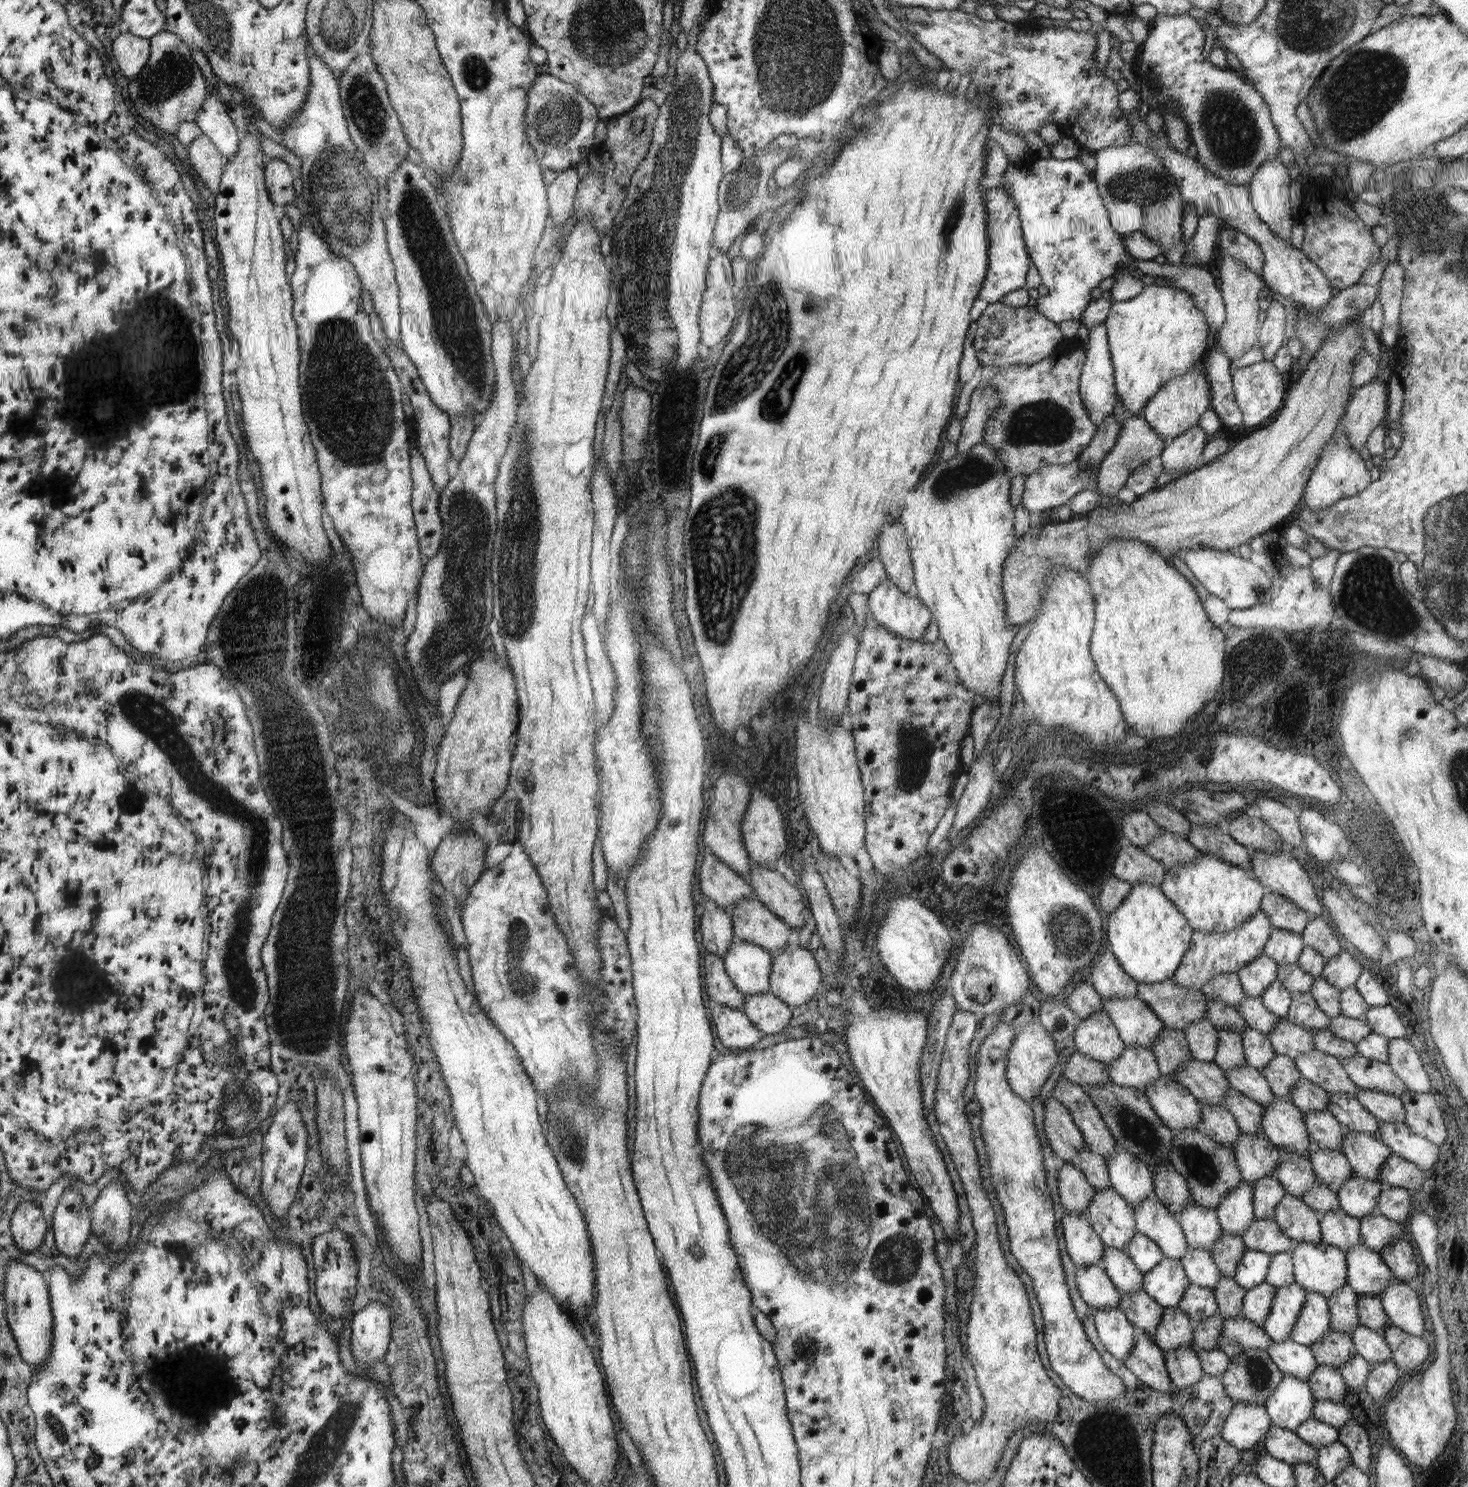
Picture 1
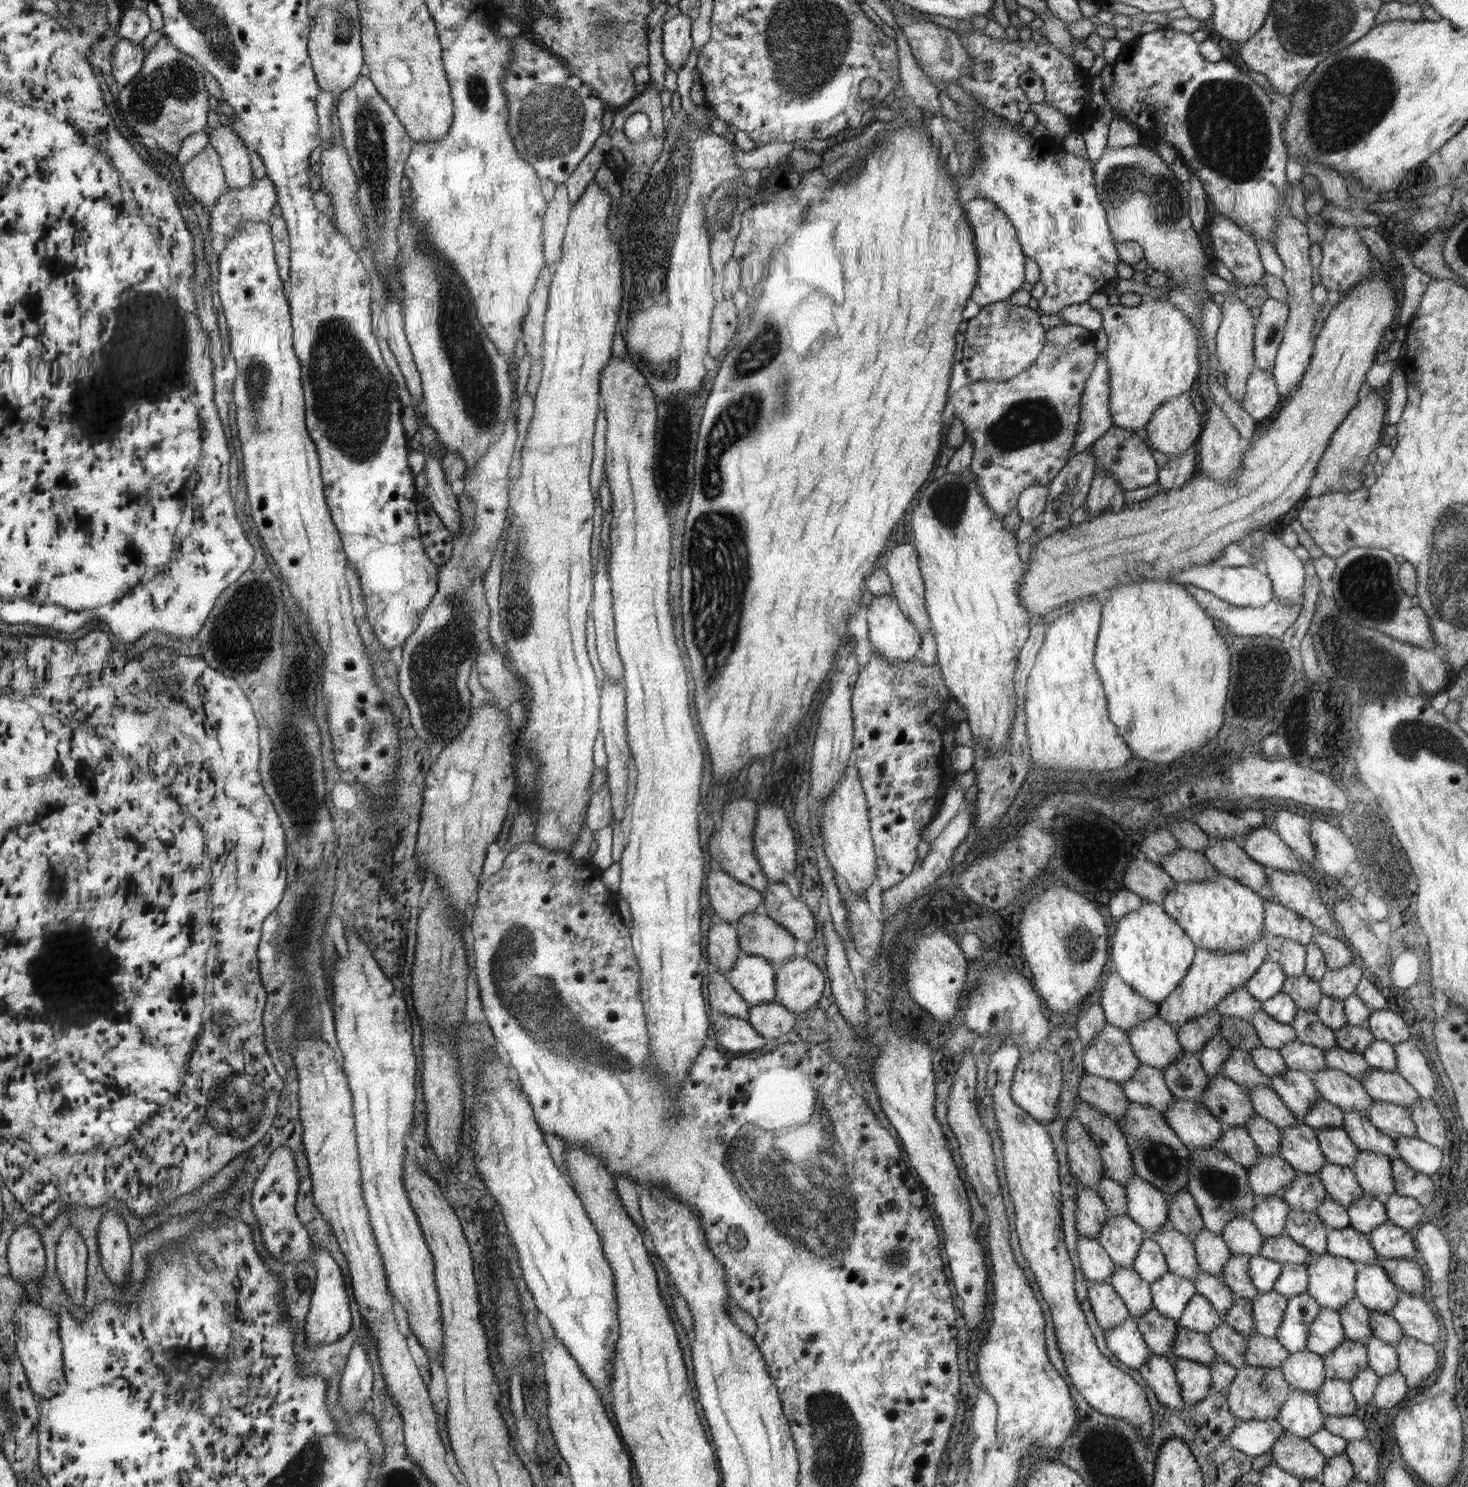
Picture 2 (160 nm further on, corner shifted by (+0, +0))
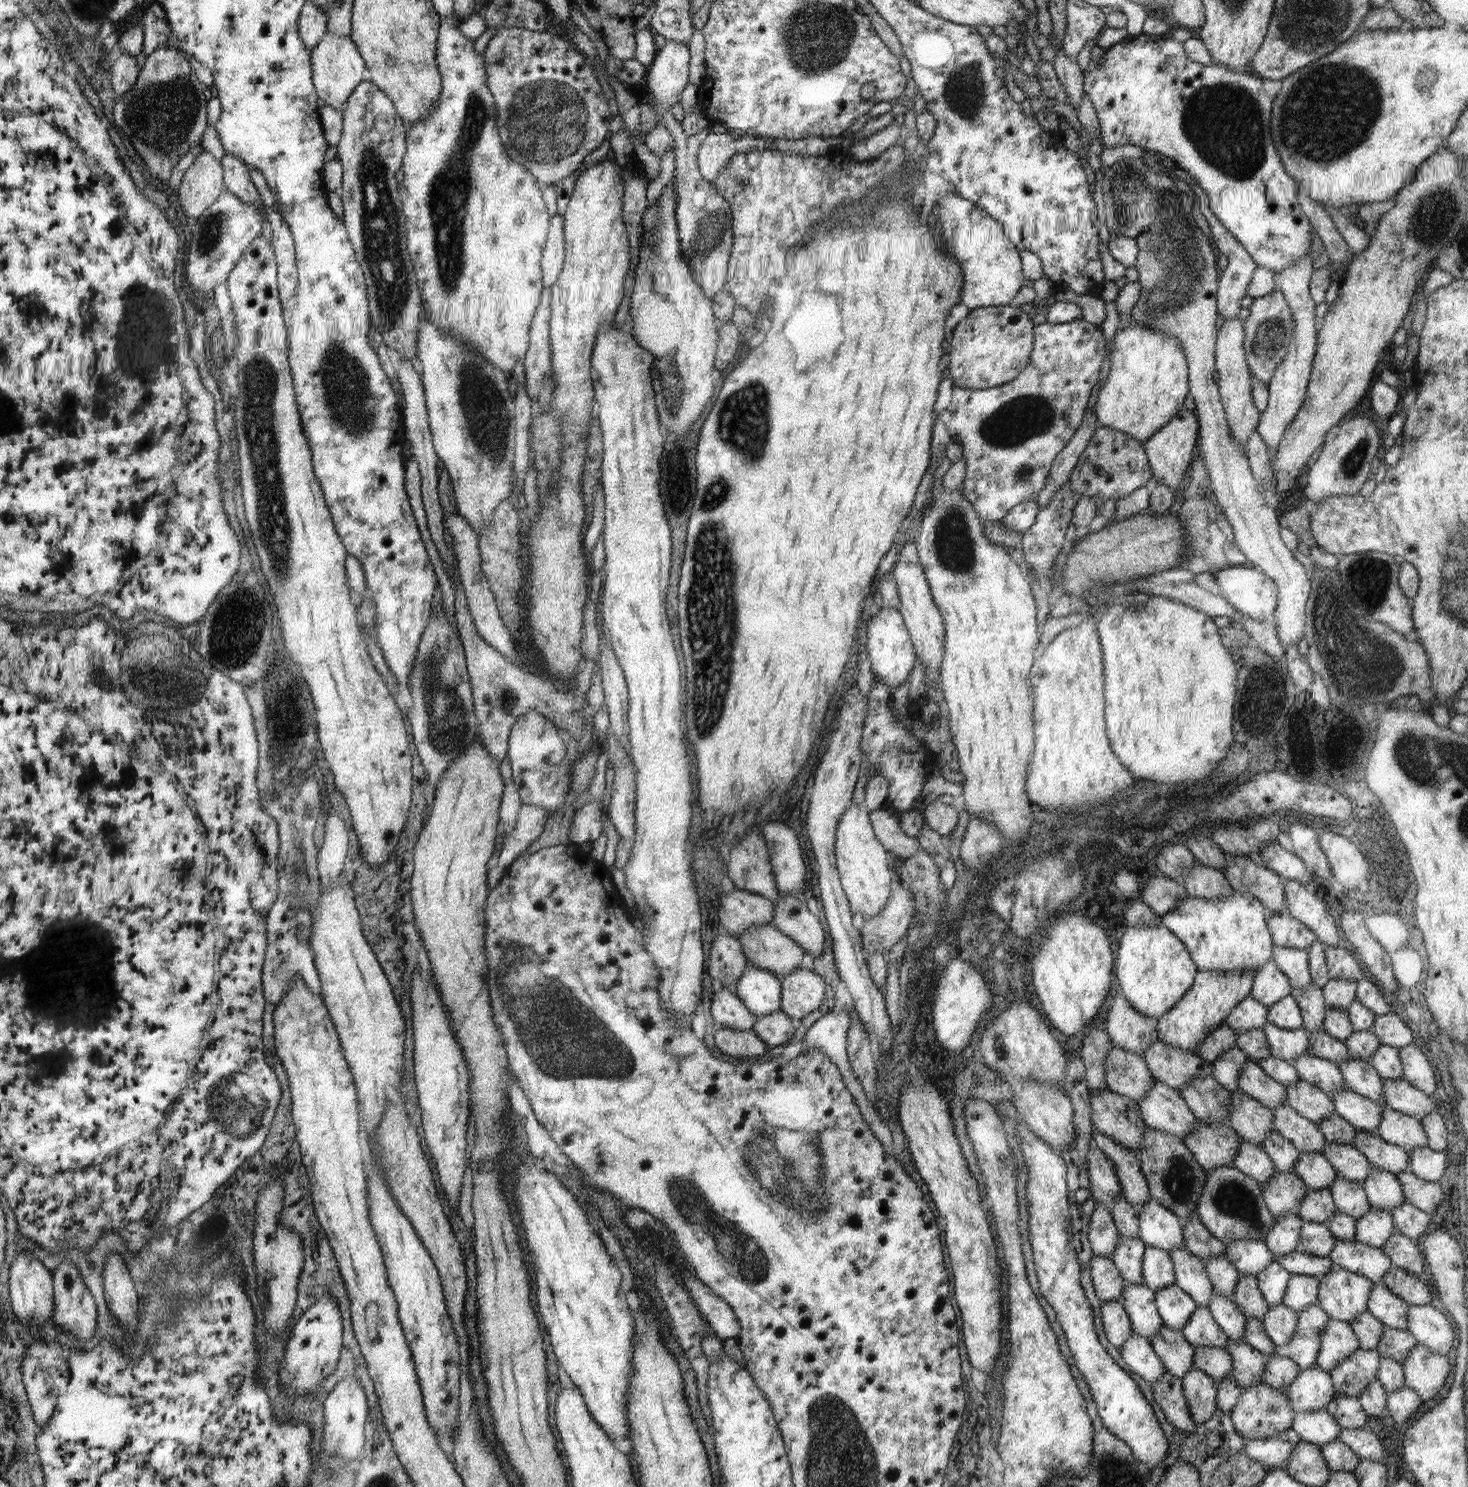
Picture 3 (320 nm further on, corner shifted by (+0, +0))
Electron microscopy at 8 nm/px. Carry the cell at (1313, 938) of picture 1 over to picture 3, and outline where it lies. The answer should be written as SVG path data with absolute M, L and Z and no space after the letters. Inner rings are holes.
M1346 944L1326 946L1324 952L1331 979L1359 981L1365 976L1357 960L1353 958L1352 949Z

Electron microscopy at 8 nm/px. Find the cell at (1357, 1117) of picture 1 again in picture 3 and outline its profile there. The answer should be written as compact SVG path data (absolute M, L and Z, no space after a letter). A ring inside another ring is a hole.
M1356 1129L1353 1144L1370 1162L1371 1166L1398 1174L1409 1167L1409 1152L1395 1144L1388 1144L1377 1134L1366 1134Z

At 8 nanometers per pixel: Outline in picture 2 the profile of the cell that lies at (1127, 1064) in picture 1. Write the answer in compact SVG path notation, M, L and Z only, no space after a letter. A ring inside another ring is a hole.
M1139 1063L1136 1074L1122 1084L1129 1102L1146 1104L1162 1113L1168 1110L1175 1102L1175 1096L1168 1088L1163 1071Z

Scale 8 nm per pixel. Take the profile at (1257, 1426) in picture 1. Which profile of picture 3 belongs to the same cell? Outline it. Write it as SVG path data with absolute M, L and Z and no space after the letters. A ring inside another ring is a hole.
M1288 1429L1270 1439L1248 1439L1242 1452L1263 1464L1268 1470L1286 1470L1288 1459L1300 1441L1300 1436L1294 1430Z

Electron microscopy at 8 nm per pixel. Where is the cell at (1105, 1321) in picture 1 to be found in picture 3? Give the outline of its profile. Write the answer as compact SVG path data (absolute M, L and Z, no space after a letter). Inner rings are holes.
M1133 1333L1118 1350L1127 1365L1126 1369L1131 1369L1150 1384L1162 1379L1167 1372L1148 1338Z

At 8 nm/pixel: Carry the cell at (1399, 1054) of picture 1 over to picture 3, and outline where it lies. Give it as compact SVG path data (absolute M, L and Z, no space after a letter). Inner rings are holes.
M1413 1043L1399 1049L1399 1057L1403 1064L1403 1076L1412 1086L1431 1096L1436 1092L1436 1074L1431 1063L1422 1050Z

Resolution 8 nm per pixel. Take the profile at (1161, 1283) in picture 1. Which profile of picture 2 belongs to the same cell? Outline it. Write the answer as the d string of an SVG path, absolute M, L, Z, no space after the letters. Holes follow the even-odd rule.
M1168 1271L1151 1284L1153 1308L1161 1315L1177 1321L1188 1301L1197 1293L1192 1281Z

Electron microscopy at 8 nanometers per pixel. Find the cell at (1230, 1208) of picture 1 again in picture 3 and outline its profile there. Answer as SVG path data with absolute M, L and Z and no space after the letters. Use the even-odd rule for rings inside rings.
M1245 1238L1245 1240L1231 1241L1226 1246L1225 1256L1239 1274L1256 1276L1274 1260L1264 1240Z

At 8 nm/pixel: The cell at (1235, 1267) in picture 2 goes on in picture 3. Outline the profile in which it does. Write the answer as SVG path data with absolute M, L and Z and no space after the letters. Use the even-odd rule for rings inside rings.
M1240 1274L1235 1291L1230 1297L1247 1319L1254 1317L1262 1321L1270 1307L1259 1291L1254 1275Z

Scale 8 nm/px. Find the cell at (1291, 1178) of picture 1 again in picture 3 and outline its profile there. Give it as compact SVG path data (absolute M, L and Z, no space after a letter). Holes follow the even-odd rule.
M1329 1189L1320 1191L1309 1190L1306 1196L1302 1197L1297 1206L1297 1214L1302 1220L1328 1224L1329 1220L1338 1210L1334 1204L1333 1196Z

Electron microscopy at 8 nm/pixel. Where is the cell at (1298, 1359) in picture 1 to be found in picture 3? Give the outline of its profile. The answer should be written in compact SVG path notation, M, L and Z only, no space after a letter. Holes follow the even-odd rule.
M1317 1365L1299 1370L1298 1377L1287 1389L1288 1401L1295 1413L1327 1410L1335 1394L1330 1374Z

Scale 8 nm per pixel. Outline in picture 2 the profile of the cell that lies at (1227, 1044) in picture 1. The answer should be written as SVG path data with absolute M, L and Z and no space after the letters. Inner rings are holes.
M1238 1048L1232 1049L1231 1055L1224 1063L1221 1075L1245 1089L1253 1088L1257 1084L1269 1086L1271 1083L1270 1077L1255 1065L1250 1052Z

